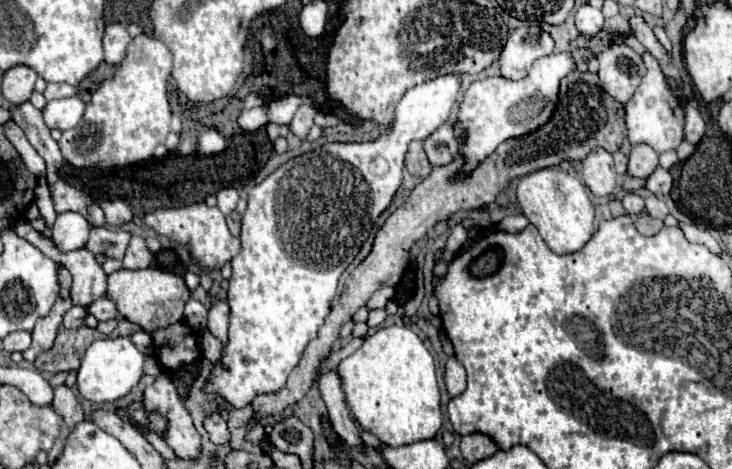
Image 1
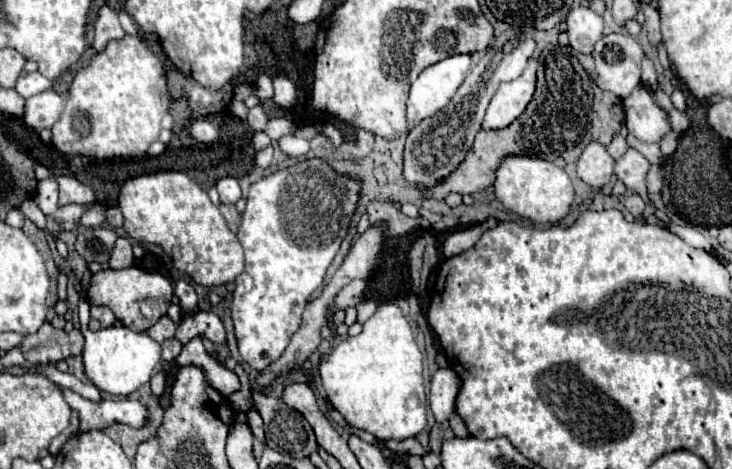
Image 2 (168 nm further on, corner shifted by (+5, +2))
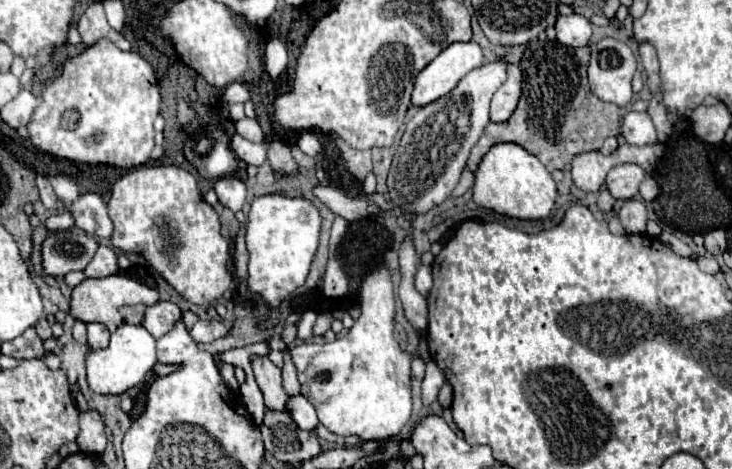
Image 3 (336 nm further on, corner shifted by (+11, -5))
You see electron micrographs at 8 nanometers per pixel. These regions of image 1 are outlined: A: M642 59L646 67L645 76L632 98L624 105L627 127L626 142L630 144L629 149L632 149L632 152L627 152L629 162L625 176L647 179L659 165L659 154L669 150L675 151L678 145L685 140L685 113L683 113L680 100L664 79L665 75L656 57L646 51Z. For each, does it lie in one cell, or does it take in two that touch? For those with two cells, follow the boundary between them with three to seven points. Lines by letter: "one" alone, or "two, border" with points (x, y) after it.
A: two, border (630, 145), (647, 143), (658, 154)

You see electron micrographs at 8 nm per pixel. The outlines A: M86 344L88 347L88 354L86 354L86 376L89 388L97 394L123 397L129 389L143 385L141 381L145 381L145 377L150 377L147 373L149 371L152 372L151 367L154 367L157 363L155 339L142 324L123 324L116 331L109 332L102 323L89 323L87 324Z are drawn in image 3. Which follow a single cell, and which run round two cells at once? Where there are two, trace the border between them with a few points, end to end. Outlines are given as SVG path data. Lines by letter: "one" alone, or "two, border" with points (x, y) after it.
A: two, border (110, 332), (109, 342), (104, 348), (88, 350)

